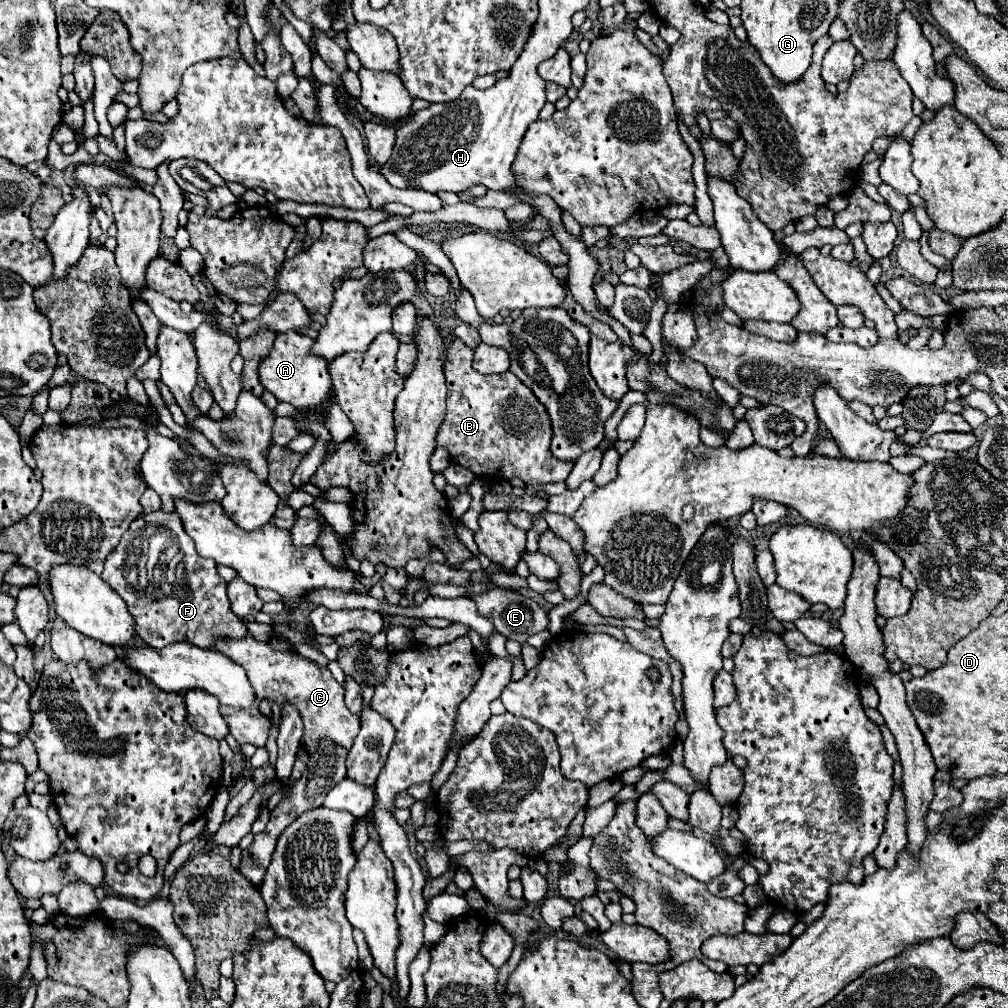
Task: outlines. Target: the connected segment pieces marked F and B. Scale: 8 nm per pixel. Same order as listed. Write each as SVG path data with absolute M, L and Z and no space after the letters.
M150 512L138 516L128 532L122 536L120 544L110 552L104 564L102 580L108 582L120 598L126 602L128 612L134 616L134 630L152 648L164 648L172 642L190 642L200 648L210 648L218 638L238 638L248 632L238 616L230 610L230 600L226 600L226 582L218 576L214 560L202 560L194 548L190 536L186 536L178 514L170 512Z
M450 342L448 362L444 366L448 410L438 432L438 446L446 448L454 462L468 468L478 478L520 478L524 484L564 482L574 464L552 456L550 440L554 432L544 404L540 404L532 390L512 372L494 376L474 372L472 356L474 350L470 350L464 342Z

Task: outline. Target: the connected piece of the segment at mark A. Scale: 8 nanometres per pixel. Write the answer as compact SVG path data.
M294 330L280 332L274 338L274 346L266 358L260 360L258 376L262 386L272 392L280 402L292 404L294 408L318 408L328 402L330 394L330 374L326 360L318 360L318 356L310 356L312 338L302 336Z

